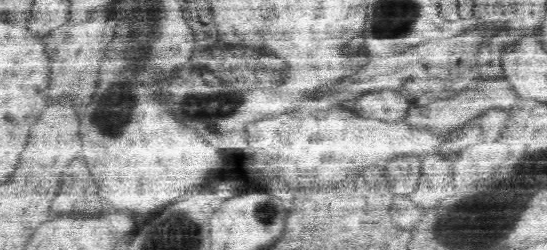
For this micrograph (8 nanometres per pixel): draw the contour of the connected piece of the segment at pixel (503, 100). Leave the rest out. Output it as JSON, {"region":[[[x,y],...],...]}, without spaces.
{"region":[[[503,80],[503,84],[483,84],[483,88],[479,87],[477,91],[470,90],[470,85],[462,87],[462,91],[450,99],[441,98],[438,100],[425,99],[420,104],[413,104],[407,113],[407,122],[413,126],[425,126],[425,128],[434,128],[435,130],[449,130],[455,126],[465,124],[467,120],[477,117],[483,110],[487,108],[495,108],[502,106],[503,108],[517,109],[521,102],[517,98],[517,94],[511,90],[509,82]]]}

